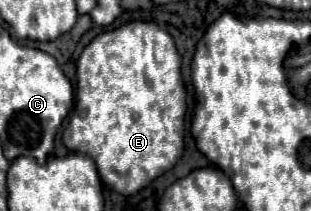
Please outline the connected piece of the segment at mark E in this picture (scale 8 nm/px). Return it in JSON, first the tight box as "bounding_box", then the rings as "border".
{"bounding_box":[63,21,185,195],"border":[[[131,21],[97,35],[77,61],[77,103],[69,119],[63,143],[69,151],[95,161],[101,181],[121,195],[133,195],[155,177],[173,169],[183,155],[185,87],[181,81],[181,55],[167,31],[151,21]]]}

